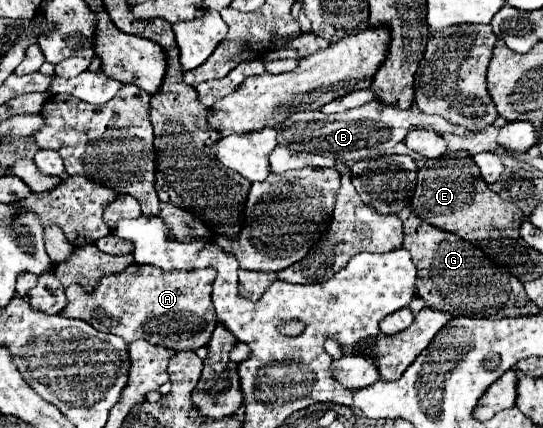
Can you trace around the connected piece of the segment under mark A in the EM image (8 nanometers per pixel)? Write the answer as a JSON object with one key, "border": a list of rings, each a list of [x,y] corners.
{"border":[[[132,264],[122,274],[104,276],[92,294],[86,294],[78,284],[66,288],[68,304],[60,314],[84,320],[98,332],[116,334],[128,344],[146,340],[174,352],[198,350],[208,346],[216,328],[216,312],[210,300],[214,278],[214,268],[172,270],[166,274],[156,266]]]}

